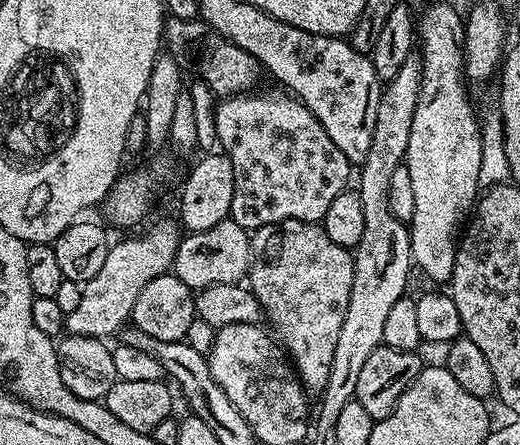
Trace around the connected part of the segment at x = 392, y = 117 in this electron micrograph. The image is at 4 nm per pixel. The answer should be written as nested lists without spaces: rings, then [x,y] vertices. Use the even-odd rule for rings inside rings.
[[[409,57],[398,69],[398,73],[394,73],[394,77],[379,88],[375,98],[374,137],[370,141],[368,156],[359,168],[358,194],[362,201],[364,232],[360,244],[354,248],[352,288],[342,329],[338,333],[338,345],[334,345],[334,361],[330,365],[328,385],[322,392],[323,398],[328,398],[328,403],[320,407],[320,419],[325,425],[335,423],[341,405],[355,396],[358,373],[362,373],[366,357],[370,357],[370,353],[381,346],[386,317],[390,309],[394,309],[394,301],[405,298],[408,274],[414,271],[408,227],[405,220],[392,211],[388,191],[391,189],[394,171],[405,162],[404,153],[410,141],[410,121],[414,121],[421,78],[422,71],[417,60],[415,63],[415,58]]]

